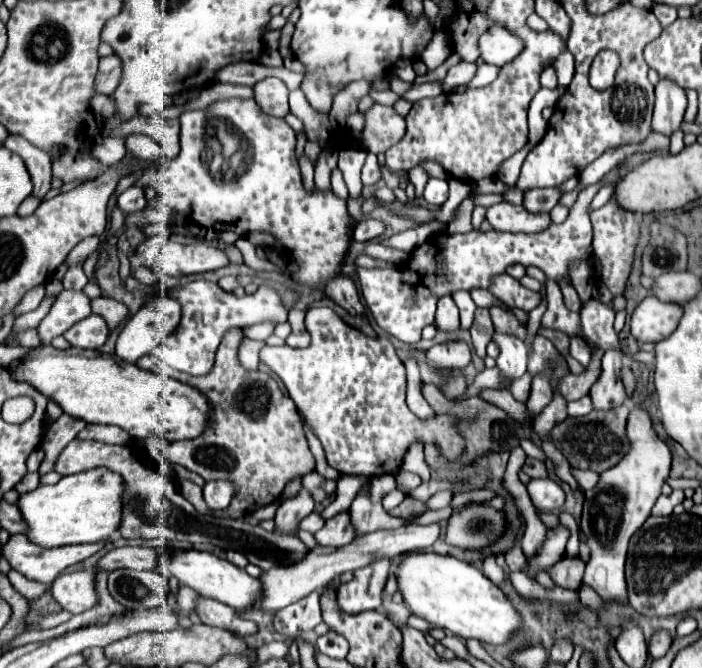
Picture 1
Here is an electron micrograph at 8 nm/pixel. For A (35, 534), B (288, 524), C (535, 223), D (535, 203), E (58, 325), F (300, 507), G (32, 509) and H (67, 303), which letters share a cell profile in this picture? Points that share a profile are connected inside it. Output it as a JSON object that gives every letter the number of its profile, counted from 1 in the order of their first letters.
{"A":1,"B":2,"C":3,"D":4,"E":5,"F":2,"G":1,"H":5}

